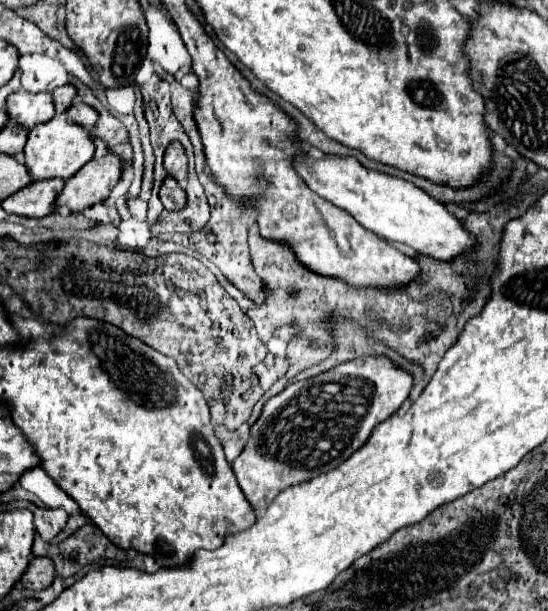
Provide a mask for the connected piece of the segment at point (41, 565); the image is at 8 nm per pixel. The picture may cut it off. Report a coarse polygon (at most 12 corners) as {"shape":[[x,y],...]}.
{"shape":[[32,558],[20,582],[46,590],[56,570],[50,558]]}

